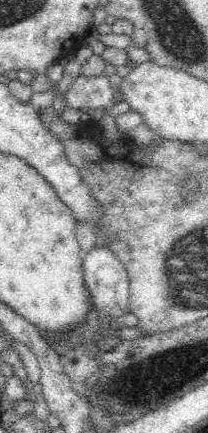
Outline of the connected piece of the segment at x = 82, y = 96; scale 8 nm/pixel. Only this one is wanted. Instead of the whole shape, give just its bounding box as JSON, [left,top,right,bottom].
[61,75,115,109]

